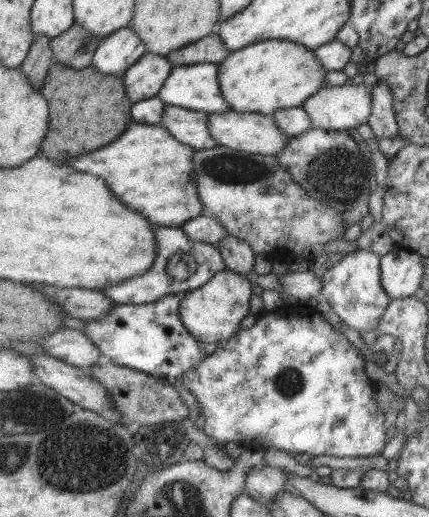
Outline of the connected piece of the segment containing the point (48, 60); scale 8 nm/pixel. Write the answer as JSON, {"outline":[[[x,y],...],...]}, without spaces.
{"outline":[[[37,35],[28,49],[26,58],[19,64],[24,78],[34,90],[42,87],[49,66],[55,62],[49,38]]]}

